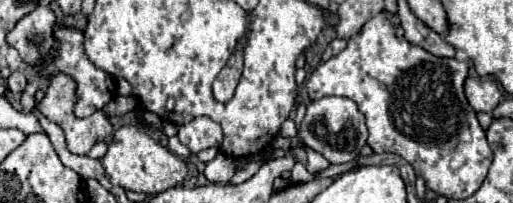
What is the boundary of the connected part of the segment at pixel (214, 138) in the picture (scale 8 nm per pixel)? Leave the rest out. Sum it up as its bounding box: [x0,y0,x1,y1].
[178,116,222,154]

